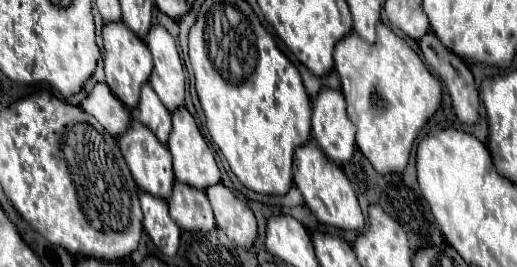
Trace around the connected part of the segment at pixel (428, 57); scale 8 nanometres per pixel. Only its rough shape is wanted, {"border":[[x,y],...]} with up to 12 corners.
{"border":[[429,31],[425,61],[449,89],[461,123],[479,121],[479,97],[467,65]]}

